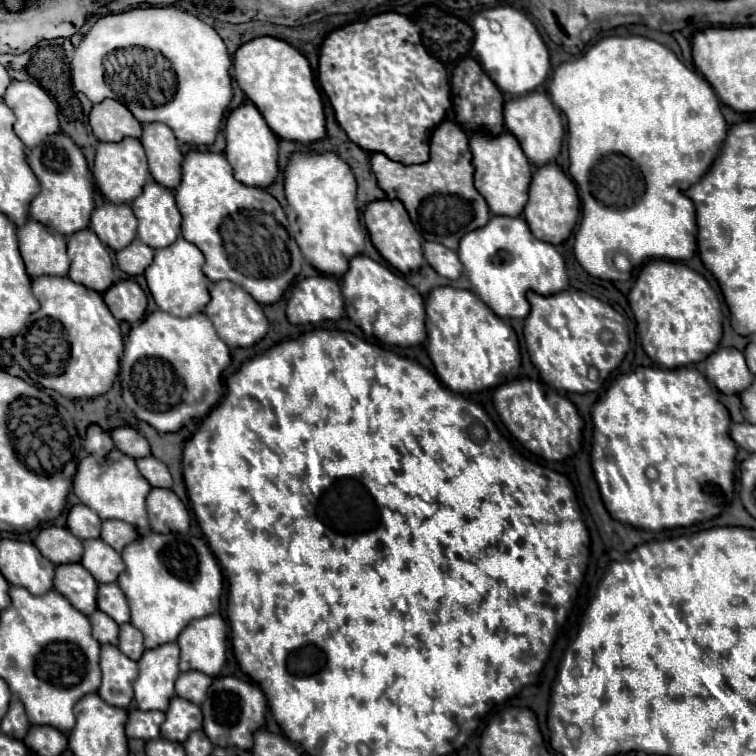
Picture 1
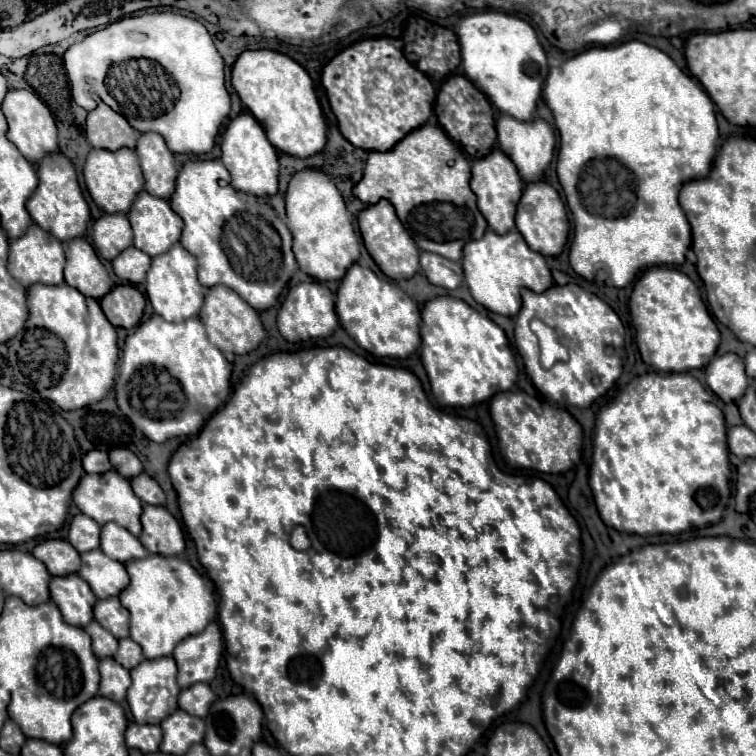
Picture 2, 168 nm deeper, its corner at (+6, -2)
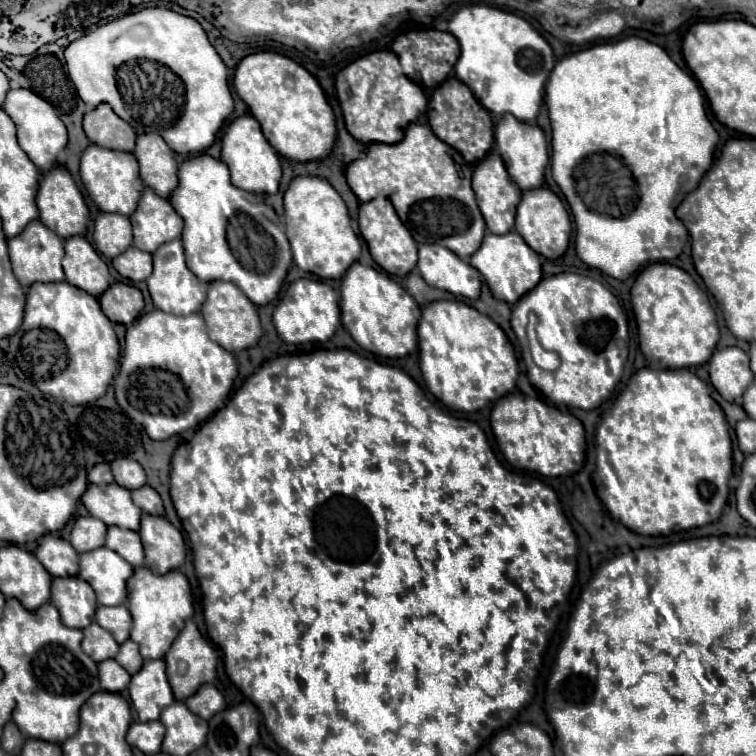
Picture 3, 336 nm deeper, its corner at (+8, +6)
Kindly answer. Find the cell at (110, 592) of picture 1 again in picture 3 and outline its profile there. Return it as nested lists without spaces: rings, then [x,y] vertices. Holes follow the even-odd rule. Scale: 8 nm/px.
[[[99,605],[95,613],[95,621],[99,621],[99,625],[103,625],[103,629],[107,629],[115,637],[115,641],[123,643],[129,639],[131,615],[125,605],[113,605],[113,607]]]

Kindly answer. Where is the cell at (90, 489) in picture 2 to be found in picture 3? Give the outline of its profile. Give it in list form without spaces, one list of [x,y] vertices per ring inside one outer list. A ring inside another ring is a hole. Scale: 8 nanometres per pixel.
[[[89,483],[81,495],[81,503],[87,507],[91,517],[101,519],[105,525],[117,525],[121,529],[139,529],[141,509],[133,503],[131,491],[121,485]]]

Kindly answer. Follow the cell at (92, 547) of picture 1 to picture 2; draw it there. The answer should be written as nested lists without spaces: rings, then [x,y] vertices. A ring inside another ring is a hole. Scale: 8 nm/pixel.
[[[93,549],[81,555],[79,575],[89,583],[99,599],[117,597],[129,587],[129,575],[125,565],[109,559],[101,549]]]

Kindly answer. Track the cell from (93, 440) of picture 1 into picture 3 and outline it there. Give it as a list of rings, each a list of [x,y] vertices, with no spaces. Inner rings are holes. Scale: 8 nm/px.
[[[95,463],[95,465],[89,469],[87,479],[89,479],[89,483],[105,485],[105,483],[111,483],[111,481],[113,481],[113,473],[111,473],[111,469],[109,469],[107,463]]]

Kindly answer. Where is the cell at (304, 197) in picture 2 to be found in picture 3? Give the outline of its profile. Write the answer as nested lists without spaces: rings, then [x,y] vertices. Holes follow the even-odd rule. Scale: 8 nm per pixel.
[[[295,177],[285,191],[285,225],[295,265],[321,279],[341,279],[359,259],[361,243],[351,227],[351,219],[341,195],[323,177]]]

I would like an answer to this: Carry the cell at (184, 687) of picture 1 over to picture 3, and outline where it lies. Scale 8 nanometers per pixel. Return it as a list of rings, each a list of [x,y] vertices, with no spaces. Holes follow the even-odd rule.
[[[205,683],[205,685],[201,685],[201,687],[197,689],[195,695],[191,695],[191,697],[185,699],[185,705],[187,705],[187,709],[191,709],[193,713],[199,713],[199,717],[209,719],[211,713],[217,713],[219,709],[223,709],[225,699],[223,699],[223,695],[215,689],[215,685]]]

